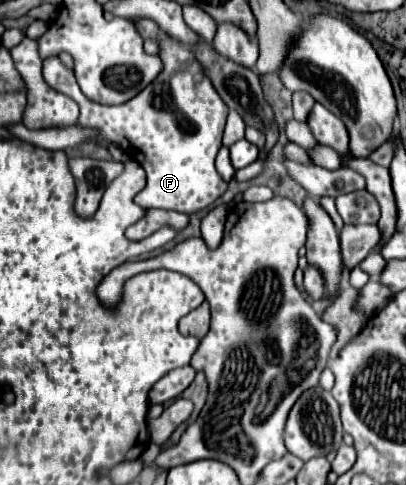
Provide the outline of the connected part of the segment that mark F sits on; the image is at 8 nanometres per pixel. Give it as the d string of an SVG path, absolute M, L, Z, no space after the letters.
M154 20L130 22L136 24L138 34L144 40L150 38L158 42L158 56L164 64L162 72L138 96L120 106L104 106L88 100L72 72L72 100L80 106L78 124L98 128L100 136L94 138L94 142L106 140L118 144L144 168L146 186L134 197L137 205L194 214L210 206L226 190L226 182L214 168L214 158L222 146L228 108L218 92L214 92L210 80L206 80L206 72L202 72L202 66L194 60L194 52L190 52L190 48L168 38Z

